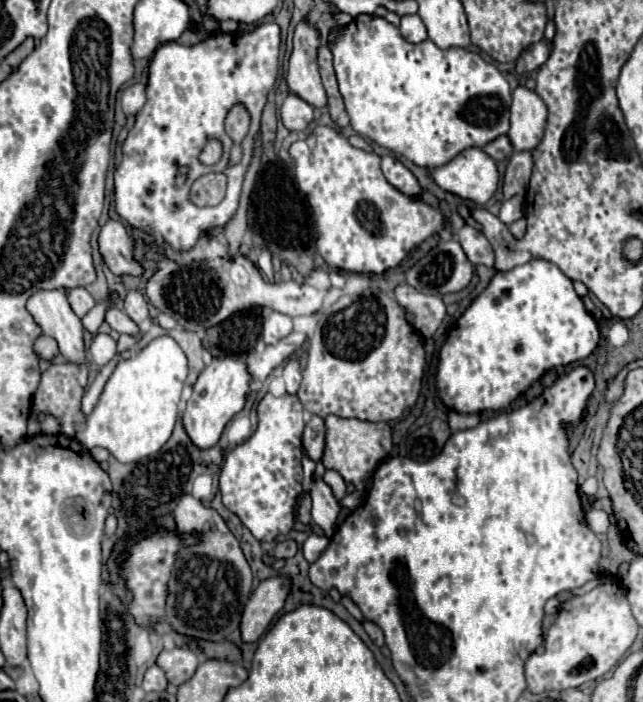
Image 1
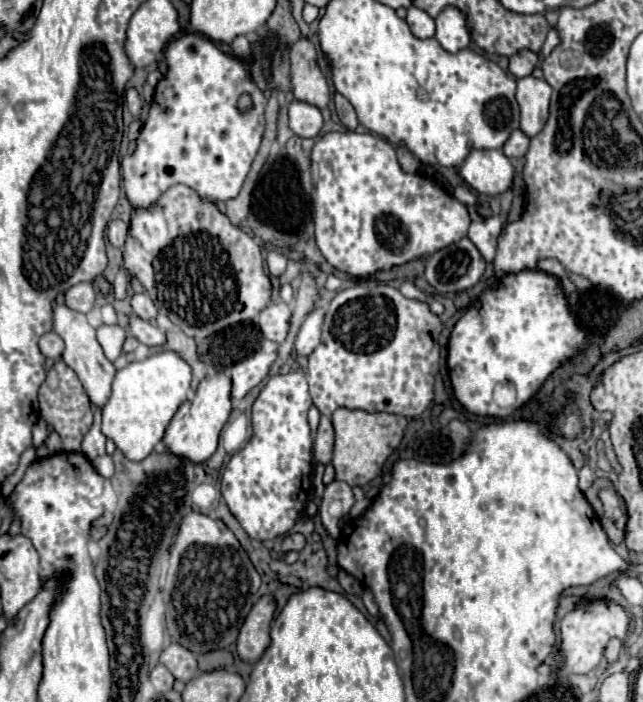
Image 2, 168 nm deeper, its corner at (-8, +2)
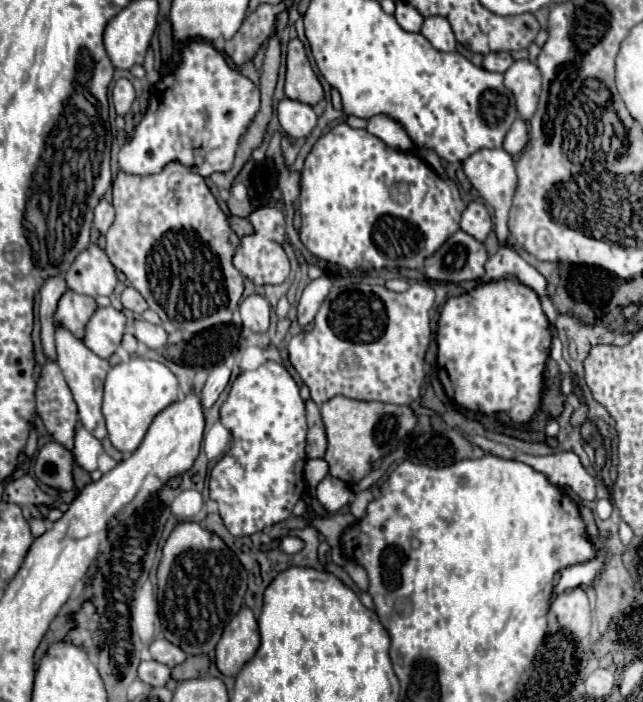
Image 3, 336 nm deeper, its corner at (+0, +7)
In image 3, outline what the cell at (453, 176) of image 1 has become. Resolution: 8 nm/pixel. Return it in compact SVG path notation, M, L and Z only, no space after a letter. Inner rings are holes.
M481 148L463 162L463 172L469 178L469 182L473 184L473 188L479 192L479 196L487 204L493 206L493 210L495 210L495 234L501 236L499 240L505 240L505 236L507 236L507 212L509 212L511 198L513 198L515 188L517 188L515 162L513 162L511 154L507 154L503 148L493 148L493 150Z

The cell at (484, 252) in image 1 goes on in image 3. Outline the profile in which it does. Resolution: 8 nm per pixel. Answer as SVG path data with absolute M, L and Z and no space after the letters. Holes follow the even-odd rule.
M471 202L463 212L461 230L465 230L467 234L471 234L473 238L483 242L487 238L487 234L491 232L491 228L493 228L493 224L491 224L487 208L481 202Z

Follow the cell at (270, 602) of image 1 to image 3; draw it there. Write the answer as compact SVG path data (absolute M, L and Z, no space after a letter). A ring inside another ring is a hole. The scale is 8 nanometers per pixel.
M241 608L237 616L225 626L215 648L215 664L223 676L237 676L237 672L253 658L259 648L257 620L251 608Z

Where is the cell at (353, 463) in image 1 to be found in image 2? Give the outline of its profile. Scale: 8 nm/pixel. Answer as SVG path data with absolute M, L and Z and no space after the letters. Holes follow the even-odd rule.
M337 409L333 413L333 427L335 427L335 451L333 451L333 467L339 481L347 485L363 487L373 481L391 453L403 439L403 431L407 427L405 417L397 417L391 413L365 413L365 411L351 411L351 409Z

